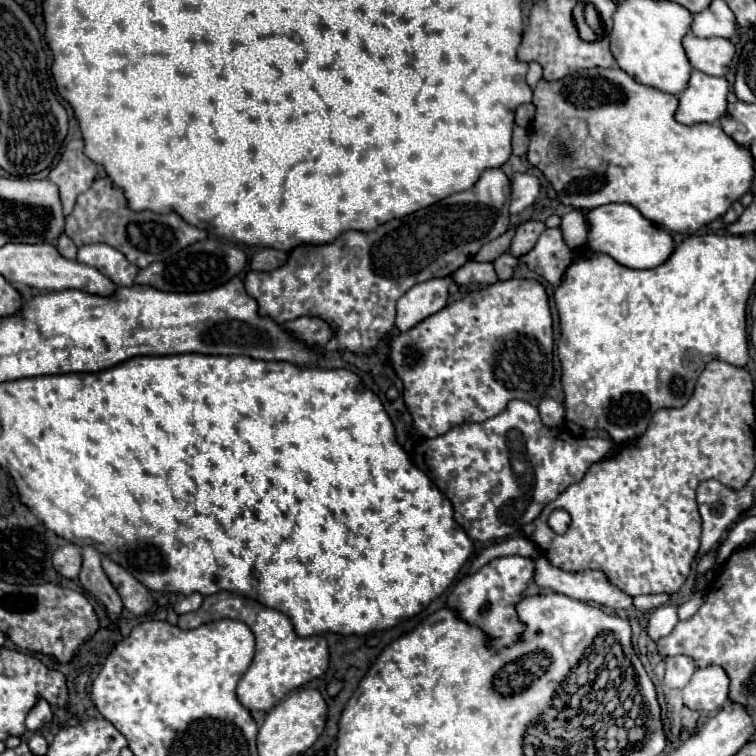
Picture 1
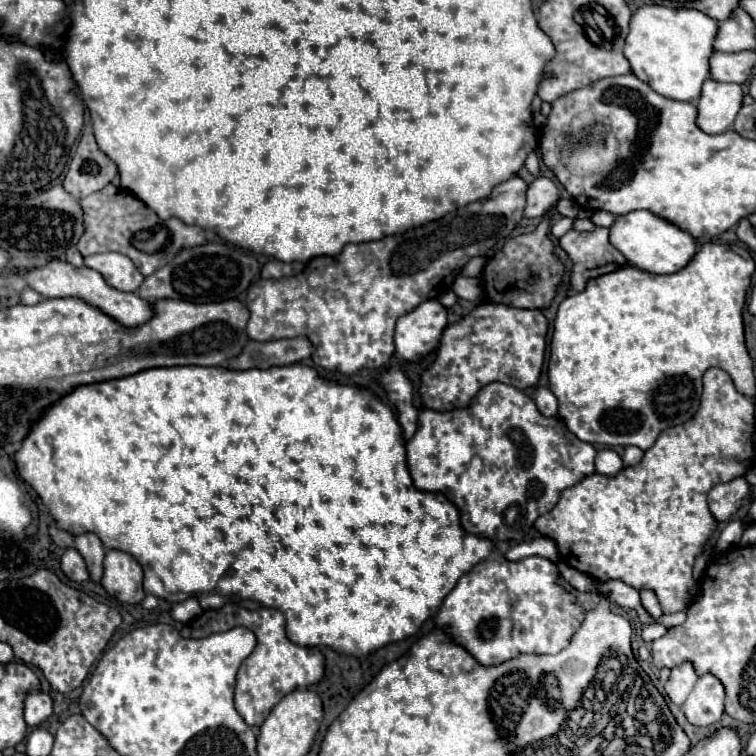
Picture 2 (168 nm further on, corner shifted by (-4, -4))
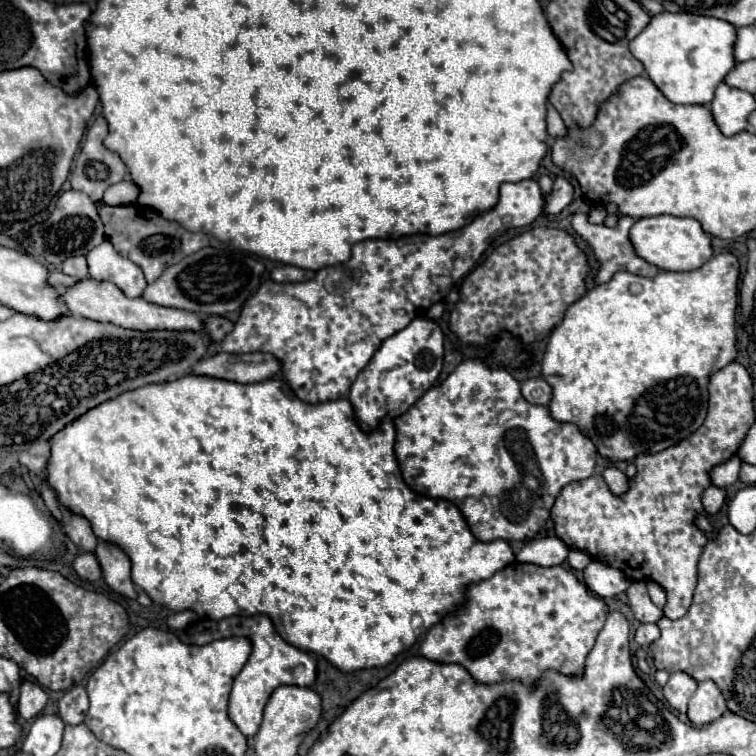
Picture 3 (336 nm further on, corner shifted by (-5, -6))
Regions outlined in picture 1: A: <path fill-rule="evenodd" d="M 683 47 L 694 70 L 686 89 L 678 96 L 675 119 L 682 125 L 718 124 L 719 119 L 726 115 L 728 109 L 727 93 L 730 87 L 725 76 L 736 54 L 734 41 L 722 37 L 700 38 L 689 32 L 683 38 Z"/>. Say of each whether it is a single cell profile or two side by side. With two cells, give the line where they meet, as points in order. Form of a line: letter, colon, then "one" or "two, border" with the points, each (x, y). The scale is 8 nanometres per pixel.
A: two, border (694, 70), (709, 74), (724, 76)

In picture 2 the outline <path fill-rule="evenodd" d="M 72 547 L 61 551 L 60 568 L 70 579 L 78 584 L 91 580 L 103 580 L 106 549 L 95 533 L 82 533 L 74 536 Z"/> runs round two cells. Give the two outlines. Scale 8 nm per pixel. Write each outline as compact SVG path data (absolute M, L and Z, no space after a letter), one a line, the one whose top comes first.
M82 533L74 536L73 545L81 553L86 563L91 581L99 583L103 580L106 549L95 533Z
M74 546L61 551L60 566L61 571L73 582L81 584L90 579L86 563Z

